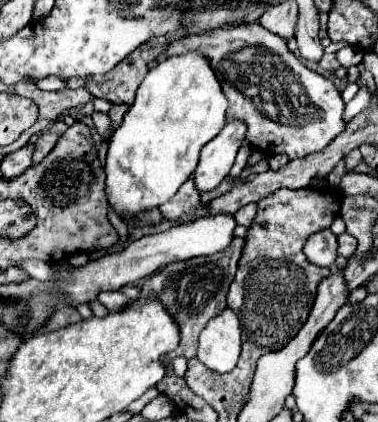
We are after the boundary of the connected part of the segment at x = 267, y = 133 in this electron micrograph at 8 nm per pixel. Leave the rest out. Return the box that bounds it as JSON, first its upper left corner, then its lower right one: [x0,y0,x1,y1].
[167,24,345,160]

